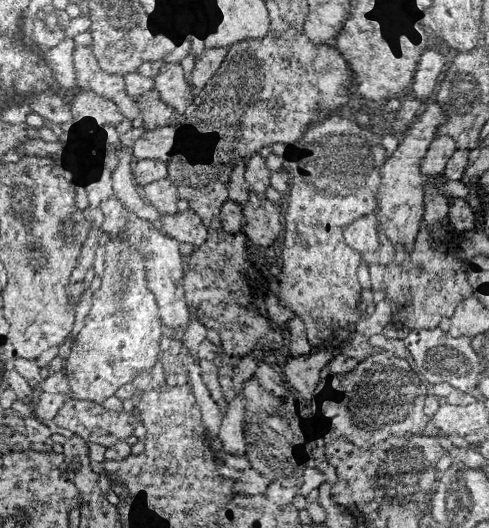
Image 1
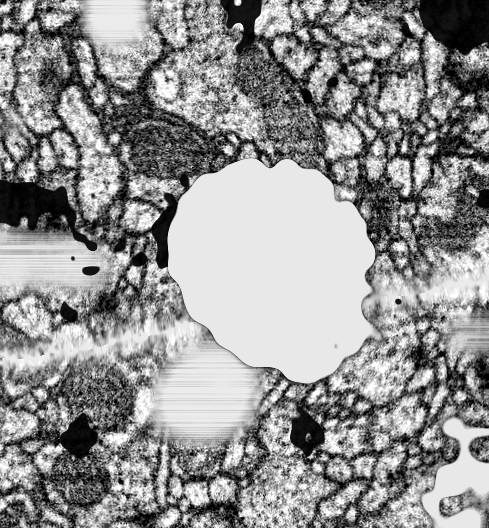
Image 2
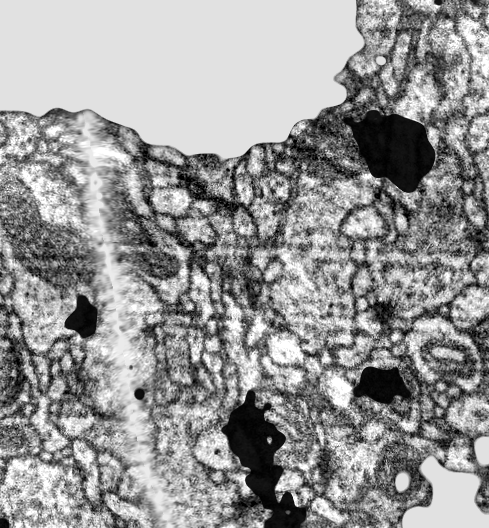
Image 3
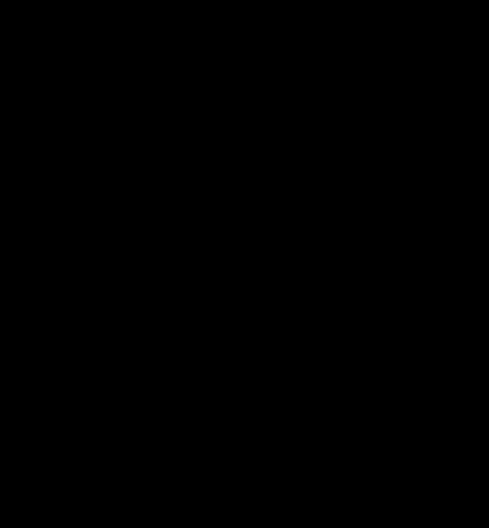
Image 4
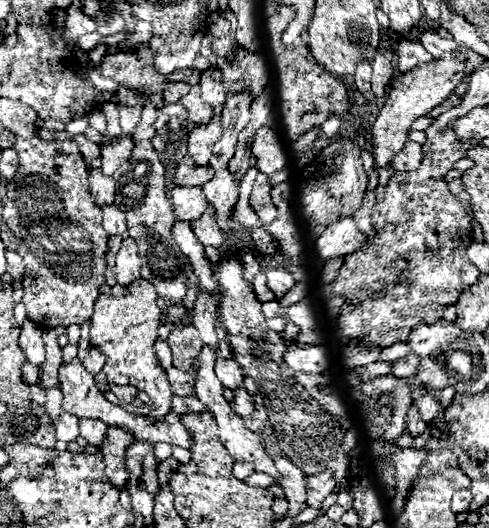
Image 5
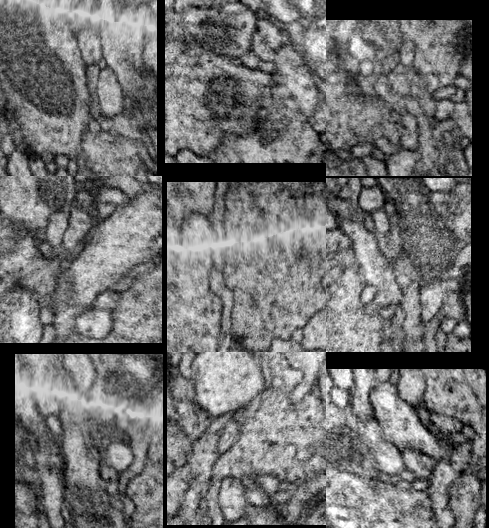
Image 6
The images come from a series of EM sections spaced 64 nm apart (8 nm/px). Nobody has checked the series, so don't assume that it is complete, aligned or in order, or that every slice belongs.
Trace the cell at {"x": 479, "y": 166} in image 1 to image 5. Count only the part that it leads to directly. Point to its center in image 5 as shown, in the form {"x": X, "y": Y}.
{"x": 478, "y": 126}

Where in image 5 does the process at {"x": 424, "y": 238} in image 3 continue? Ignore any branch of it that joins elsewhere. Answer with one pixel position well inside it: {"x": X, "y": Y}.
{"x": 414, "y": 261}

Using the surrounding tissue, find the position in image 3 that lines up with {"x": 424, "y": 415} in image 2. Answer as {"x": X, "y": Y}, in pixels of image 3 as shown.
{"x": 61, "y": 423}

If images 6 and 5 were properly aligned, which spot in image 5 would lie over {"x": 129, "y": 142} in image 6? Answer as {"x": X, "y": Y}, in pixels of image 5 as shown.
{"x": 142, "y": 309}

